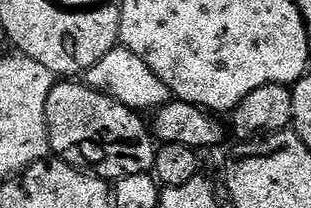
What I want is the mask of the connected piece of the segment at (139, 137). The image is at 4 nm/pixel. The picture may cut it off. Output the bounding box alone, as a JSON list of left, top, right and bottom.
[45,82,157,181]

